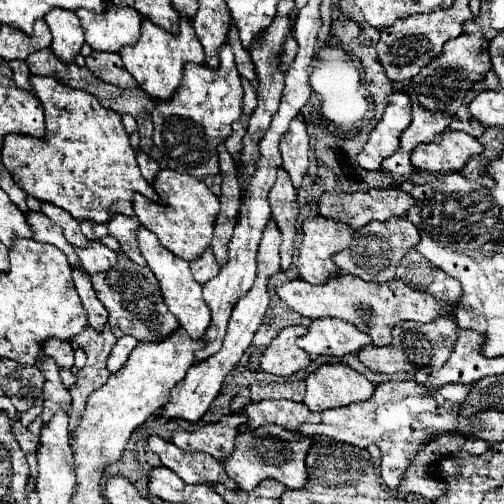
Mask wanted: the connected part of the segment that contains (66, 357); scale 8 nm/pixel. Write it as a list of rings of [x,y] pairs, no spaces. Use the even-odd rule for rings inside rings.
[[[52,337],[52,341],[46,341],[46,345],[42,349],[46,355],[54,357],[58,367],[70,369],[74,365],[74,349],[68,341],[58,341],[56,337]]]

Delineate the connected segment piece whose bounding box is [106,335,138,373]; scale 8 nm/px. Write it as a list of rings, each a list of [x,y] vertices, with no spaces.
[[[130,335],[120,337],[120,339],[118,339],[118,343],[114,345],[114,349],[112,349],[110,357],[108,357],[108,363],[106,363],[108,371],[110,371],[110,373],[116,373],[116,371],[126,363],[126,359],[128,359],[130,351],[132,351],[136,345],[138,345],[138,341],[136,341],[134,337],[130,337]]]

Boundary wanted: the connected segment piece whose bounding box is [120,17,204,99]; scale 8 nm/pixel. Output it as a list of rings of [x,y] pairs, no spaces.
[[[188,17],[180,19],[178,33],[166,33],[160,25],[154,25],[152,21],[144,19],[138,41],[134,45],[126,45],[126,49],[120,49],[120,57],[124,61],[124,67],[134,75],[138,85],[146,93],[150,93],[152,99],[170,99],[170,95],[180,85],[182,65],[186,61],[204,63],[204,49],[200,45],[200,41],[196,39],[192,21]]]

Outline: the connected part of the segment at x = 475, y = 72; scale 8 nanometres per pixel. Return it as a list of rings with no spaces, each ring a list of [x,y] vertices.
[[[470,33],[470,35],[460,35],[456,39],[450,39],[434,61],[430,61],[408,83],[402,83],[402,89],[406,89],[406,93],[410,95],[412,123],[408,125],[408,129],[402,131],[398,151],[390,155],[386,161],[382,161],[382,167],[380,167],[382,173],[388,173],[398,181],[396,187],[402,187],[402,179],[412,181],[412,177],[416,175],[416,169],[410,163],[410,151],[424,141],[438,139],[438,133],[442,133],[450,125],[454,113],[462,105],[466,91],[472,89],[474,83],[478,83],[480,77],[490,67],[492,65],[490,65],[490,55],[488,55],[488,41],[484,39],[482,33]]]

